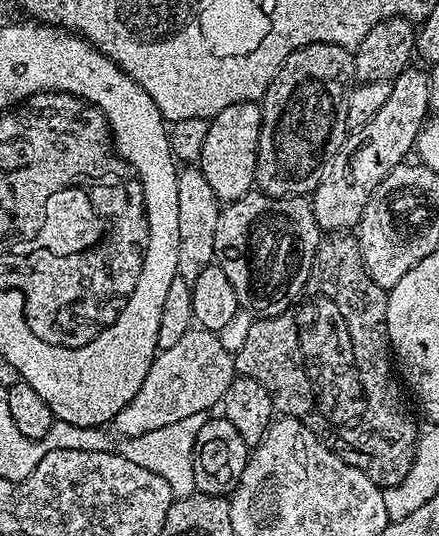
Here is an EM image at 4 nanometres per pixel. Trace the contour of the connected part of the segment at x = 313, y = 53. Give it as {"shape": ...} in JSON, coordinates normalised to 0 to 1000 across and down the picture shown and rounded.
{"shape":[[[718,80],[667,95],[667,103],[649,110],[649,118],[636,127],[595,183],[599,222],[581,313],[581,345],[588,358],[608,360],[615,368],[686,368],[715,362],[718,351],[745,325],[754,299],[790,265],[790,175],[806,151],[809,108],[795,91]]]}

